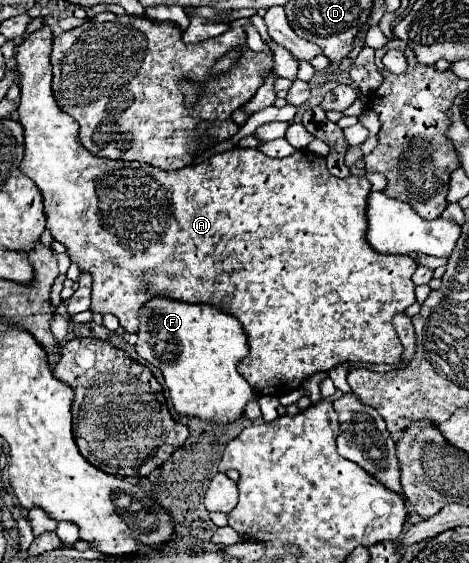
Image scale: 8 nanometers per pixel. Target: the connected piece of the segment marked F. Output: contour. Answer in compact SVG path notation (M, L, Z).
M157 296L155 300L147 302L145 308L139 312L139 340L135 344L137 354L157 366L165 378L173 408L181 416L193 416L199 420L211 420L217 424L227 424L231 420L237 420L245 414L245 406L257 398L255 390L249 386L249 382L237 372L237 362L249 354L249 344L243 328L239 326L239 320L233 316L223 314L219 308L207 306L207 304L185 304L175 302Z

